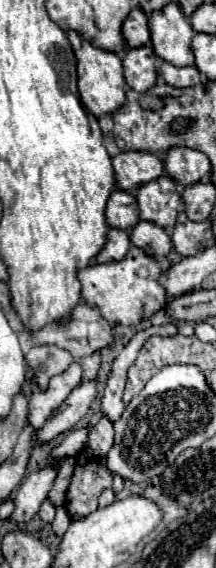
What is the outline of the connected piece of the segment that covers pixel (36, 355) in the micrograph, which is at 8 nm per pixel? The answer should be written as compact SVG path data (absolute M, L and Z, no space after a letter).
M34 345L26 355L26 365L32 375L32 381L44 391L50 377L62 373L72 363L72 355L56 345Z

